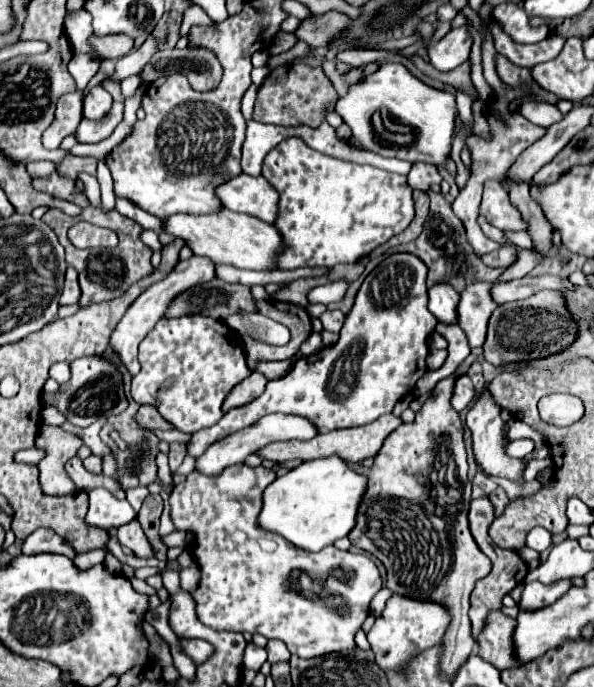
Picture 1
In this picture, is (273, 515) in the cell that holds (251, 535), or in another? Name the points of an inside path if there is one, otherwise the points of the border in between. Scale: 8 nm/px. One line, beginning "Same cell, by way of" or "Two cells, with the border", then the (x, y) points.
Two cells, with the border (276, 475), (275, 480), (263, 492), (262, 506), (257, 518), (258, 527), (265, 532), (272, 532), (282, 536), (285, 540), (299, 548), (314, 552)

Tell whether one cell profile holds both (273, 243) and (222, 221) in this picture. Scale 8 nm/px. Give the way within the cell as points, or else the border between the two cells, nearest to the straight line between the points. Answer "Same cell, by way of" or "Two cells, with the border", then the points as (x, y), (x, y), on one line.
Same cell, by way of (253, 250)

